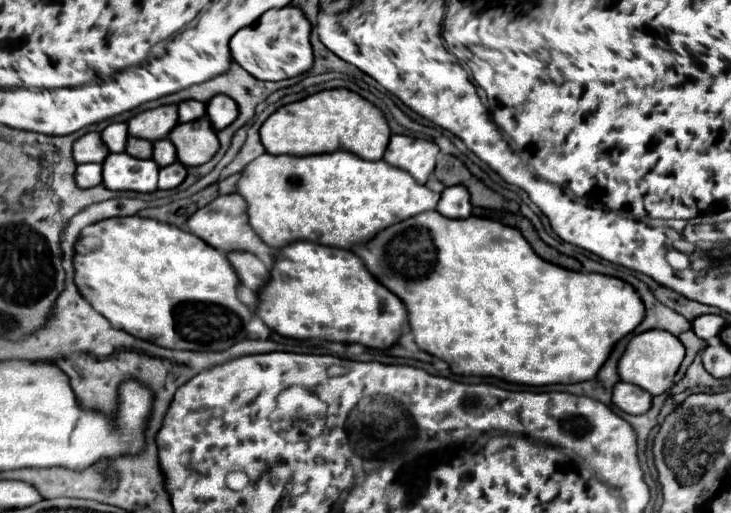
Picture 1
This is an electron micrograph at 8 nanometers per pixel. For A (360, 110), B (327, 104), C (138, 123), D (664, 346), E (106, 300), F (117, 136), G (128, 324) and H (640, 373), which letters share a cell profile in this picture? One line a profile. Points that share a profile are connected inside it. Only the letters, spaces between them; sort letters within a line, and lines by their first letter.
A B
C
D H
E G
F

